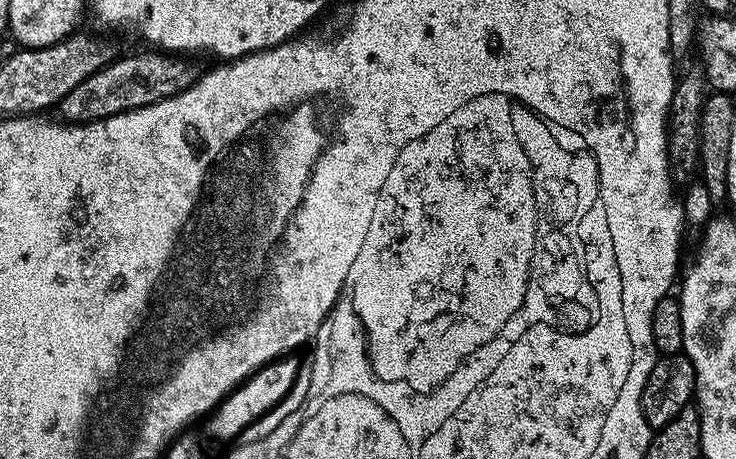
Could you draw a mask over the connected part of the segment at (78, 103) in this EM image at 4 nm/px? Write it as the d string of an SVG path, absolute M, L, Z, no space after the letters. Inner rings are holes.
M144 50L137 56L124 56L113 59L102 70L90 74L66 98L62 98L58 105L58 112L65 121L89 124L95 120L105 120L114 114L122 114L130 110L145 108L177 96L185 92L190 85L196 83L198 71L191 64L191 59L181 58L176 54L165 54L160 50Z

